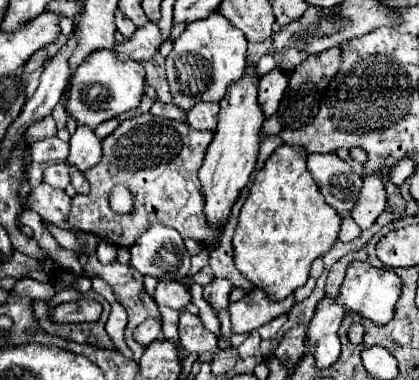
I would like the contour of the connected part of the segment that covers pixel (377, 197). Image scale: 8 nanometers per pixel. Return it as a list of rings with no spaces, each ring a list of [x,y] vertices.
[[[383,168],[371,176],[363,178],[363,188],[359,194],[359,202],[351,210],[351,218],[361,226],[361,230],[367,230],[377,216],[385,210],[387,204],[387,190],[385,184],[391,180],[391,168]]]

